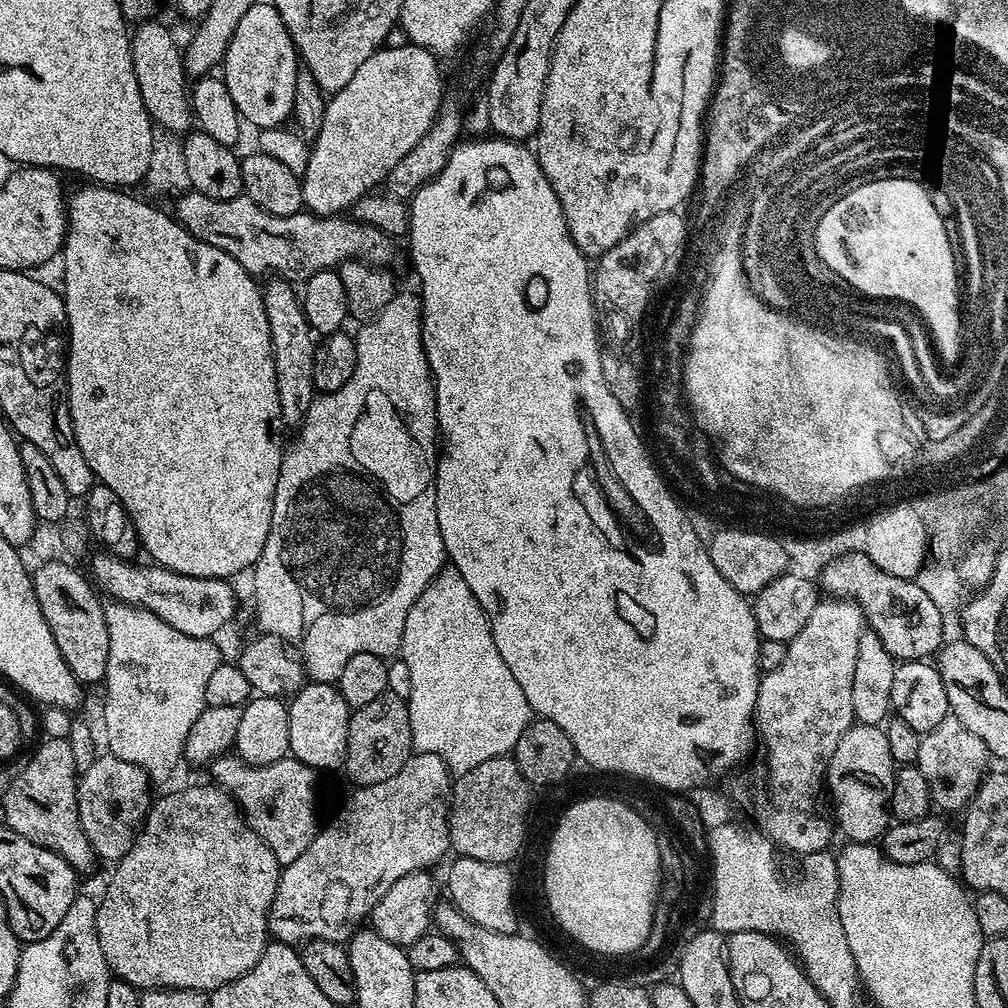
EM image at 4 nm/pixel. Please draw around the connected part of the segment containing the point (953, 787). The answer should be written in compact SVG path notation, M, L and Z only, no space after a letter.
M950 714L938 722L934 730L921 735L915 767L922 770L922 778L926 778L926 786L930 786L933 805L937 809L945 808L940 809L945 813L959 813L968 807L973 794L983 782L990 768L988 760L990 753L986 742L982 742L982 738L977 738L971 730L966 730L966 726L962 726L962 722Z

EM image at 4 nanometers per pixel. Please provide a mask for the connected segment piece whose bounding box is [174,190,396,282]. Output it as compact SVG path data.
M188 190L179 198L174 215L186 231L210 246L218 246L218 250L230 254L234 262L257 278L268 271L289 282L303 282L347 260L388 266L396 256L393 237L374 225L362 224L353 218L344 220L343 215L317 216L308 210L287 214L267 212L243 194L219 200Z

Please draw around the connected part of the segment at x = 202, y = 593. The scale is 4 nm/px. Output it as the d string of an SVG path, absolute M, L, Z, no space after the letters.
M98 552L90 566L95 585L123 604L138 605L157 614L164 622L188 637L215 637L236 612L236 596L228 580L194 578L179 575L157 564L134 564L135 561L109 552Z

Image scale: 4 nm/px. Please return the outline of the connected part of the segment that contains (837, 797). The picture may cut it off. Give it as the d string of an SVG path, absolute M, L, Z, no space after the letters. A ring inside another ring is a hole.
M856 722L846 730L846 734L842 734L828 763L826 788L830 793L835 823L839 831L841 828L848 835L849 841L870 844L879 841L888 831L896 769L883 727Z

